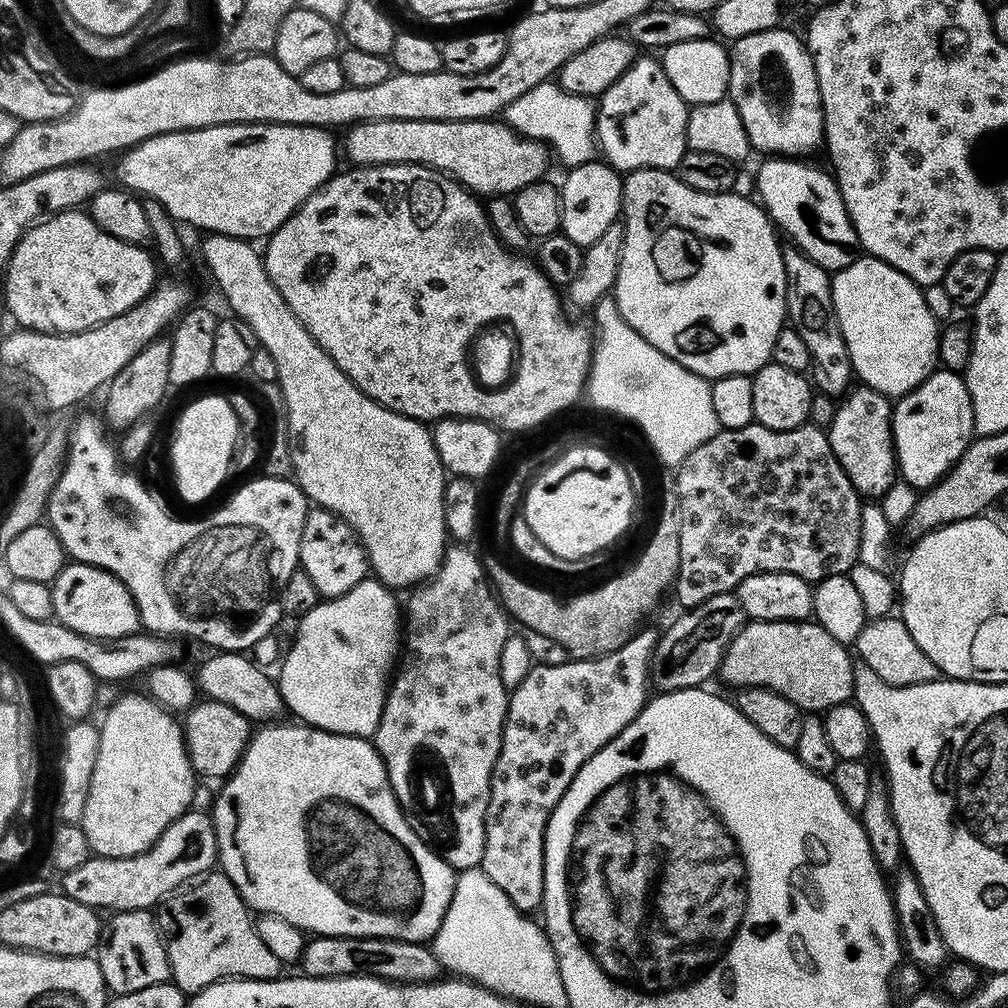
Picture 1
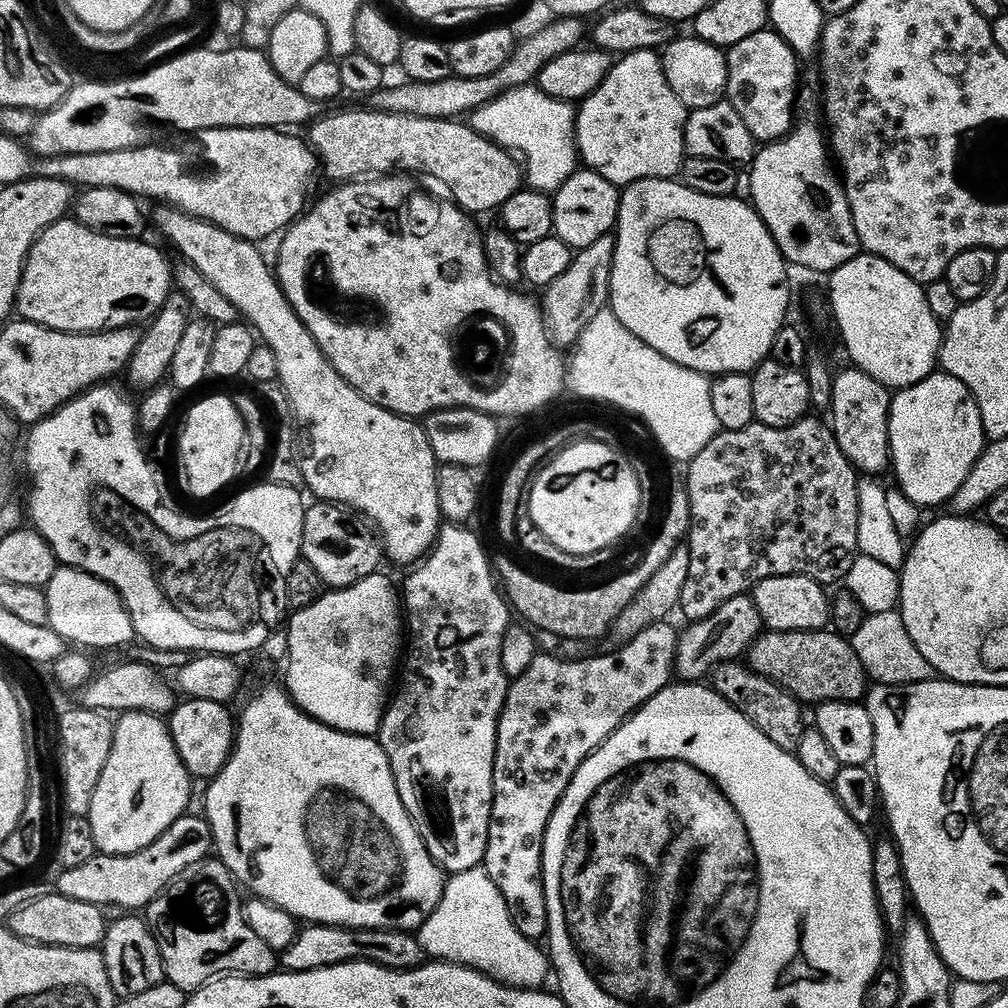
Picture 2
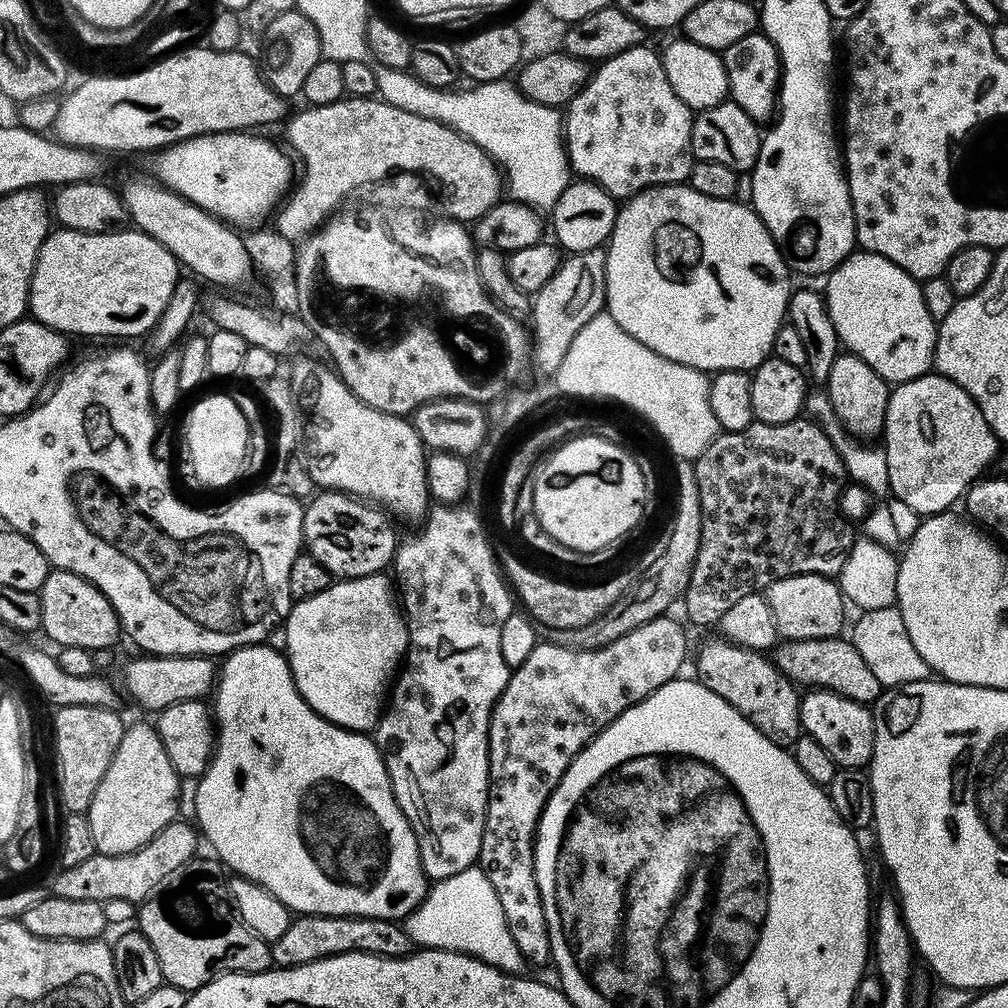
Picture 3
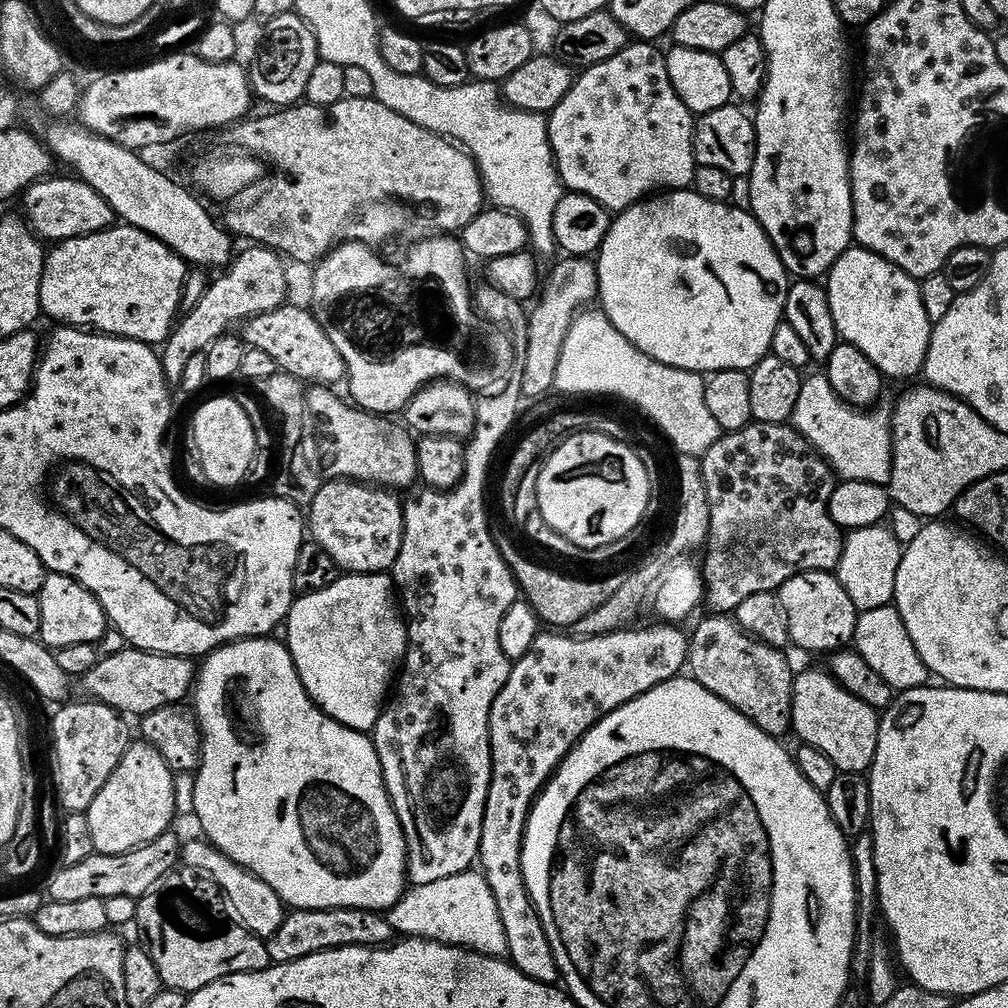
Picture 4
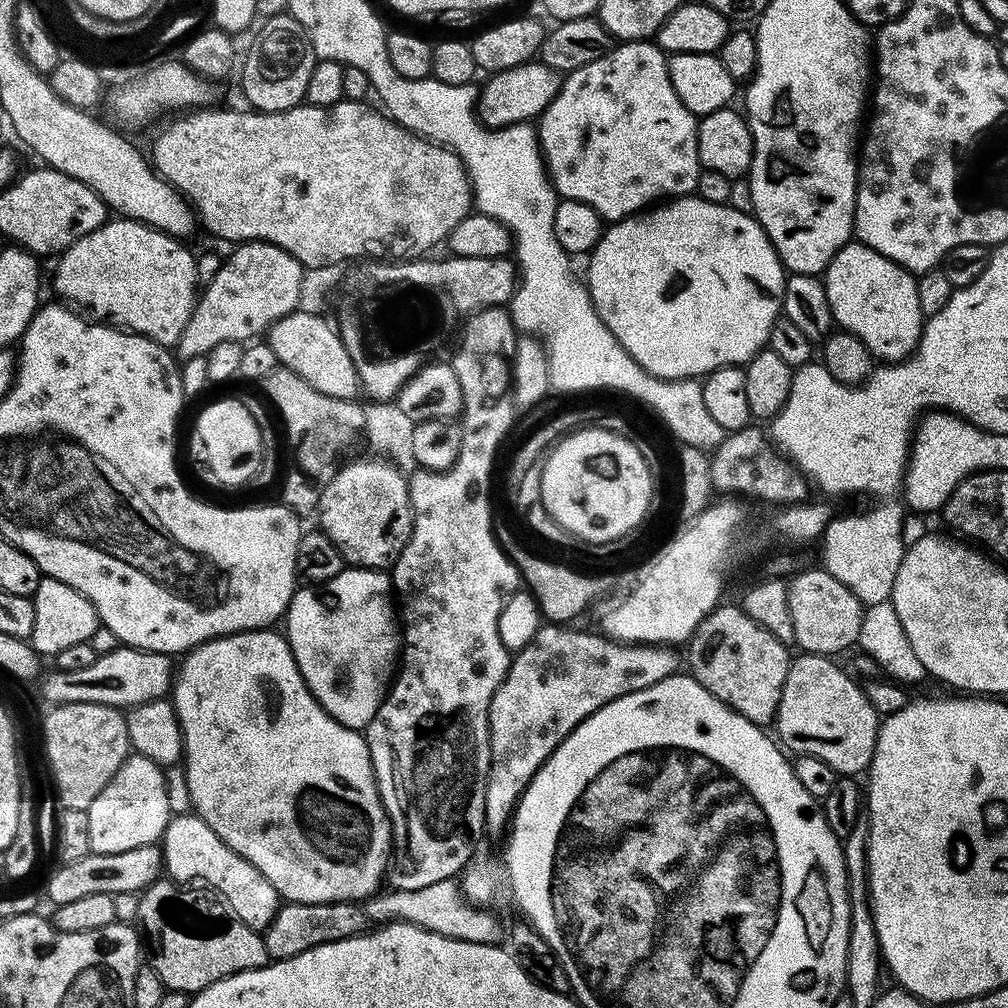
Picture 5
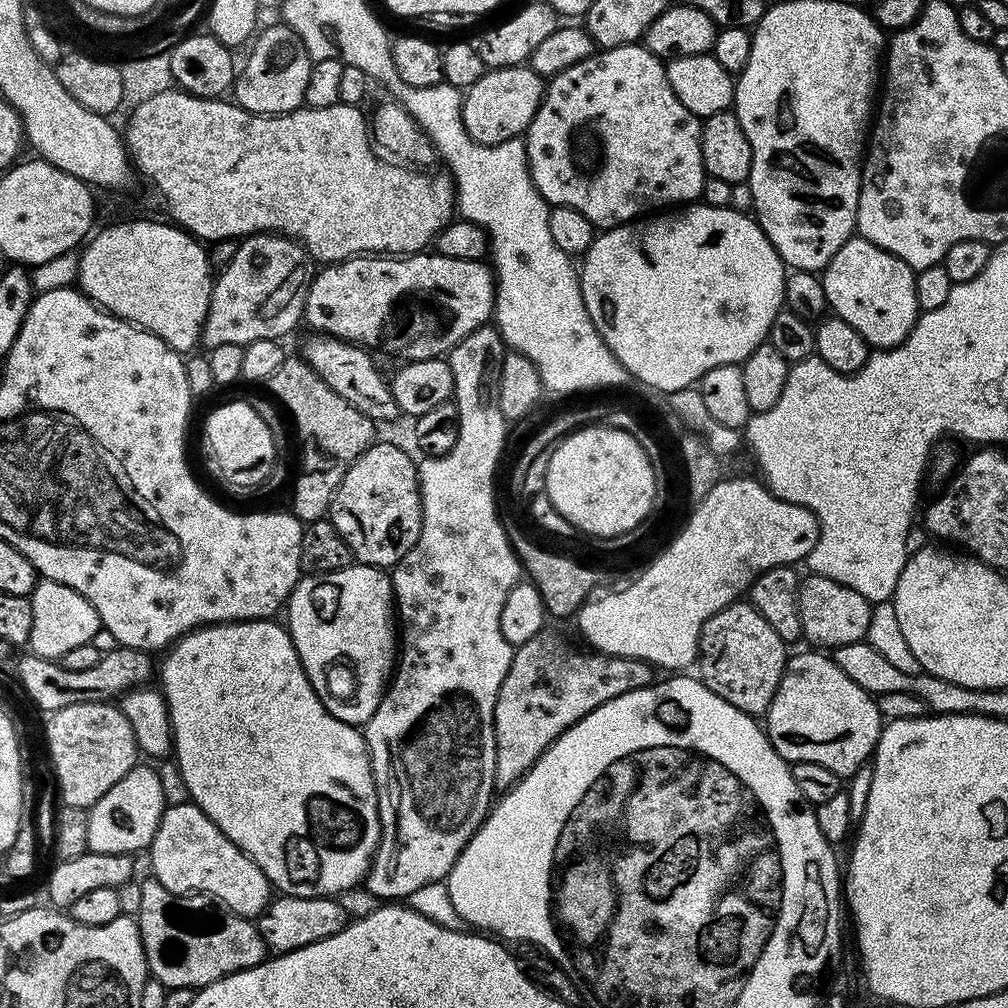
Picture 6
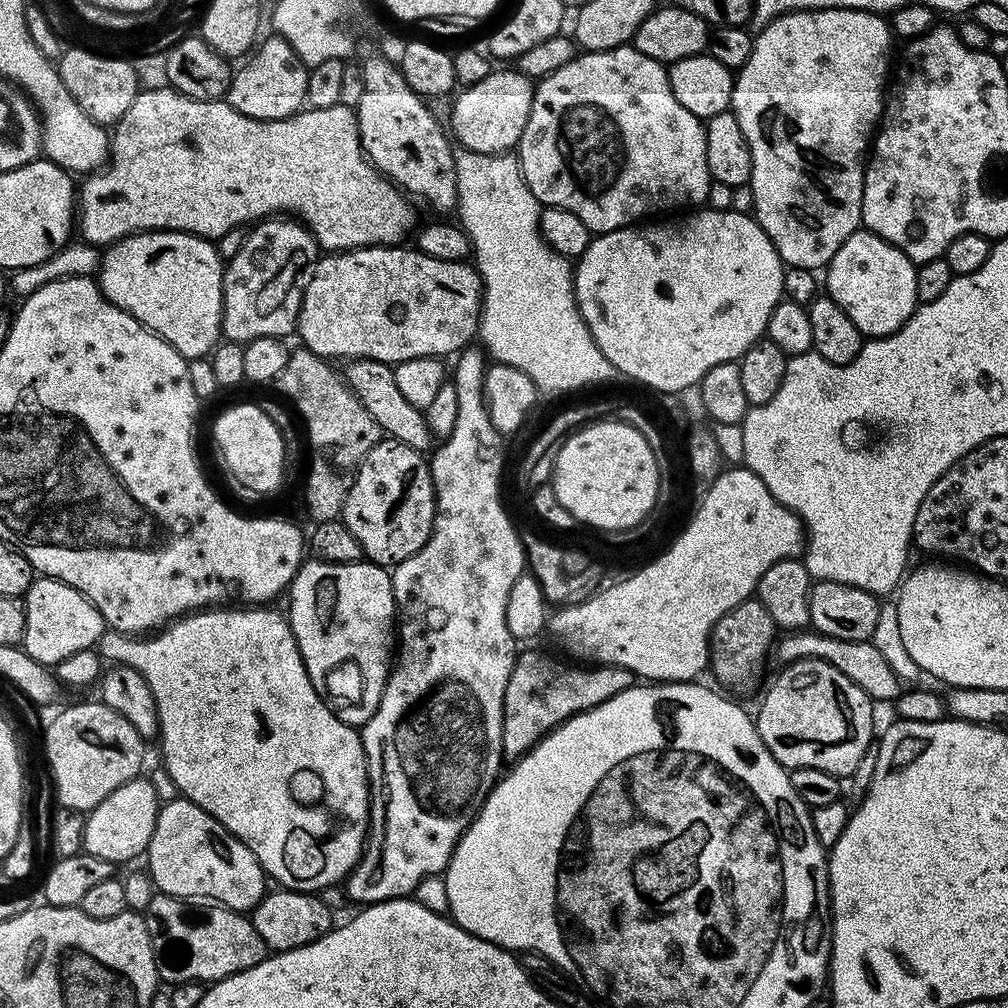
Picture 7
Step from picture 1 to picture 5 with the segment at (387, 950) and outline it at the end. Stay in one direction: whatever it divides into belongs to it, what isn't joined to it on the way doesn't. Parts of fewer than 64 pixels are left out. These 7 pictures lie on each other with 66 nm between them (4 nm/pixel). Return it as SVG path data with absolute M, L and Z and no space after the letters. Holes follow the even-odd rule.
M289 900L281 903L274 914L270 926L264 929L264 945L269 961L294 958L314 946L322 946L326 942L342 942L369 931L370 921L359 903L351 900L330 902L329 904L311 904Z

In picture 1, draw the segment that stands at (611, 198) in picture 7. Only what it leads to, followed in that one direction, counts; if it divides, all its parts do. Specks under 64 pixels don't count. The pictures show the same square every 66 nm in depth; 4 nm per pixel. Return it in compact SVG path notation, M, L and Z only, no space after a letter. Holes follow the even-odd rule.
M641 55L598 97L596 143L603 159L617 172L627 174L643 168L675 170L688 151L686 122L690 105L674 90L659 59Z

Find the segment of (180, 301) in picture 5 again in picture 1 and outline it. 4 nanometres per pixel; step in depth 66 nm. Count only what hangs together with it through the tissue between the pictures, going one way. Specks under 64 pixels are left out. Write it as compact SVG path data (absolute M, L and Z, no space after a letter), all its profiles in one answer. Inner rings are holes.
M84 210L49 215L16 243L4 276L4 304L21 329L51 333L88 331L138 306L158 284L157 261L147 247L127 244L102 230Z

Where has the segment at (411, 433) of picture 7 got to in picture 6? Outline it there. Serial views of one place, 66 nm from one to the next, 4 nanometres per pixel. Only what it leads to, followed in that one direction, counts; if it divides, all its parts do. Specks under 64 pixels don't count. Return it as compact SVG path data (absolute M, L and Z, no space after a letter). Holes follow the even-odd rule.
M312 334L309 337L304 344L302 358L323 378L326 386L330 386L334 394L338 394L338 398L346 398L346 402L350 402L354 410L366 414L366 418L374 422L392 420L395 416L401 415L400 407L392 397L389 377L380 373L380 368L372 361L372 356L368 353L371 351L367 347L349 344L348 341L339 340L336 336Z

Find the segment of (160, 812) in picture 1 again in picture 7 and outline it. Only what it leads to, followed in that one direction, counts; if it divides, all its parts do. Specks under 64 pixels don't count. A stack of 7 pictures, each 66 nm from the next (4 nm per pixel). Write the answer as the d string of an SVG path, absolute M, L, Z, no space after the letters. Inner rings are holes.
M137 778L118 786L110 798L87 813L84 821L83 851L90 856L109 860L112 865L120 866L123 860L132 860L135 856L143 857L148 850L148 843L154 834L156 819L162 807L162 799L156 788L145 778Z

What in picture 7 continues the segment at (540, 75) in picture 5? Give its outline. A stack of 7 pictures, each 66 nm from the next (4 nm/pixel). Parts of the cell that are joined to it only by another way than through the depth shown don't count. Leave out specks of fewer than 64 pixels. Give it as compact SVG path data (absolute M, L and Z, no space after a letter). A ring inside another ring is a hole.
M515 67L501 68L504 68L501 72L499 69L486 74L482 82L474 82L457 91L451 101L453 104L450 132L455 143L465 152L491 156L511 153L519 145L522 130L526 130L532 105L533 81L523 76Z

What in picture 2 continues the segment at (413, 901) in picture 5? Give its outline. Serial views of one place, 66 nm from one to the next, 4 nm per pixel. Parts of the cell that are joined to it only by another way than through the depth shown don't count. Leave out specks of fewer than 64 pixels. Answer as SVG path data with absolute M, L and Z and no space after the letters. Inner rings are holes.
M480 866L451 873L445 879L444 893L438 906L434 906L434 910L415 935L422 950L429 957L476 968L479 972L485 972L490 978L500 981L501 984L509 984L512 988L540 988L543 980L547 976L549 979L550 976L550 960L545 949L543 952L537 941L526 938L516 929L498 886L490 882L490 878Z

